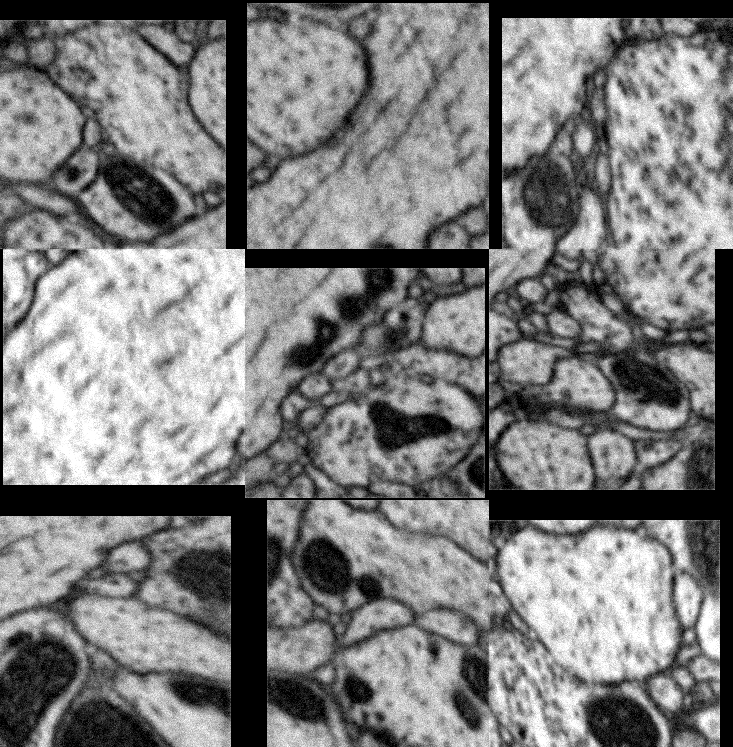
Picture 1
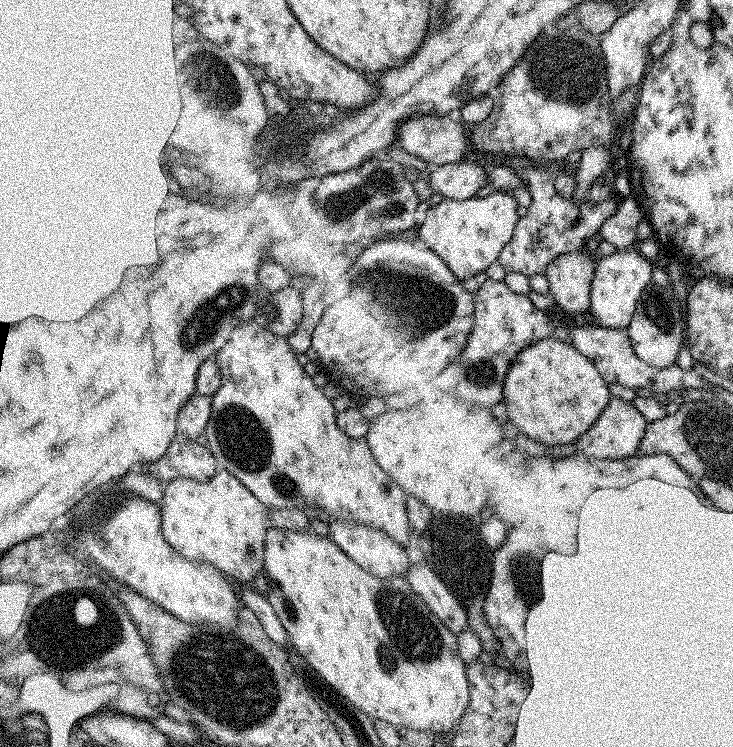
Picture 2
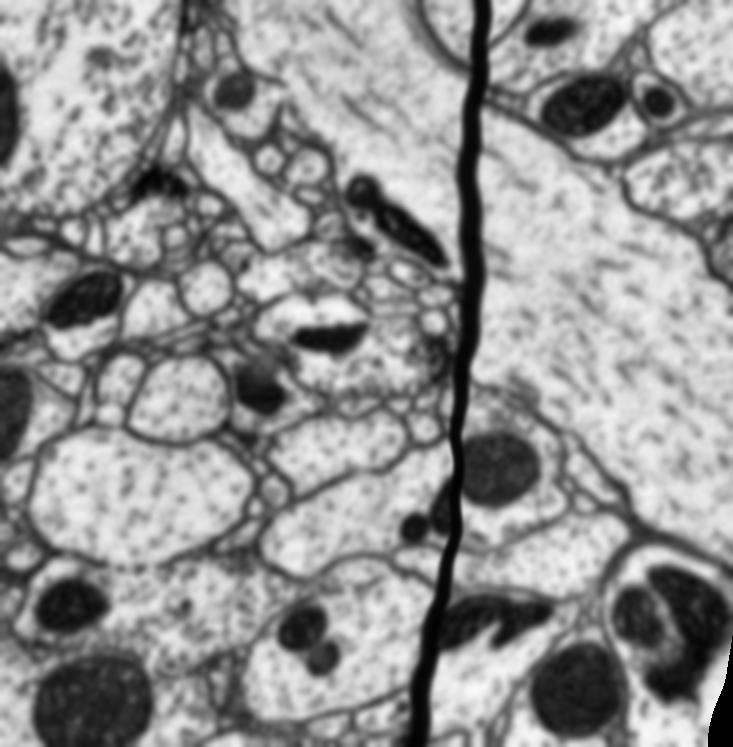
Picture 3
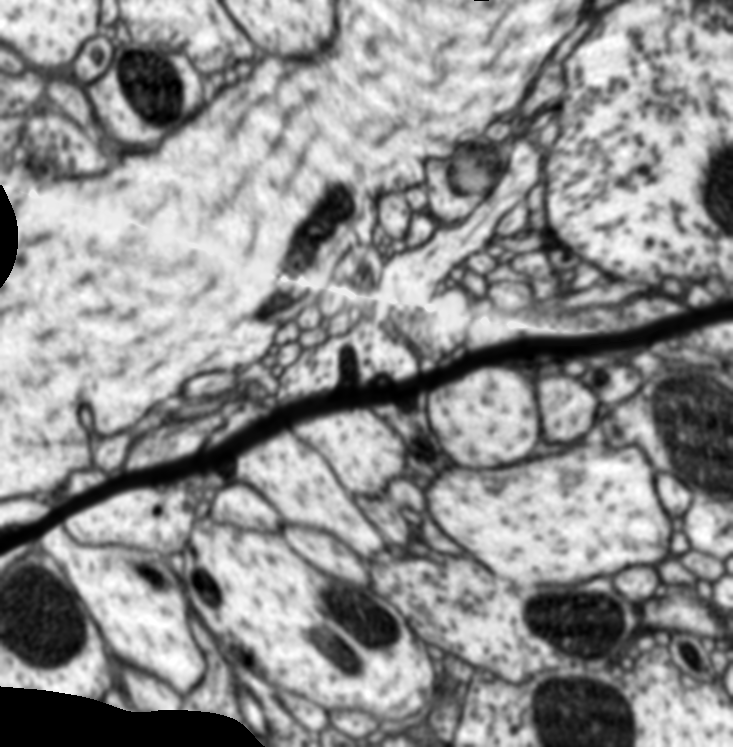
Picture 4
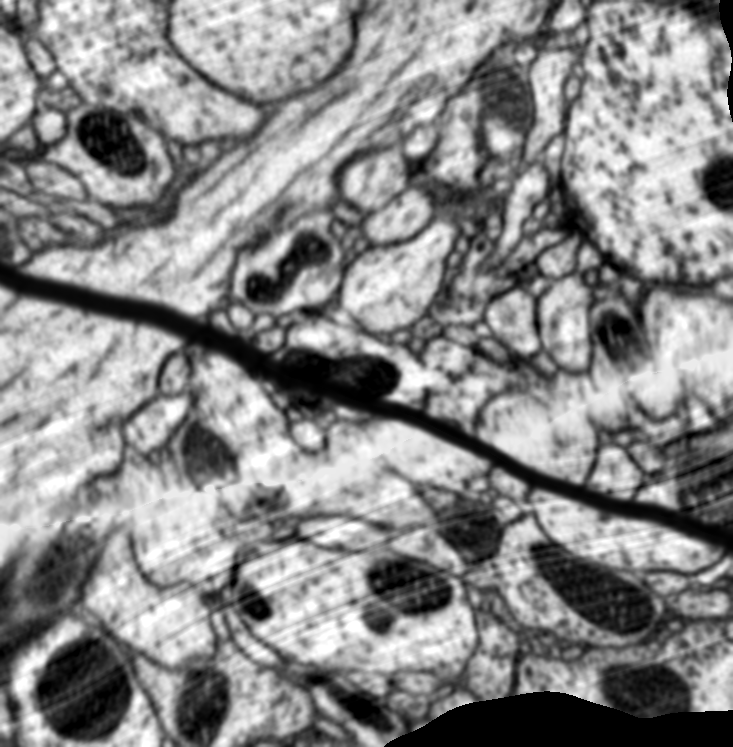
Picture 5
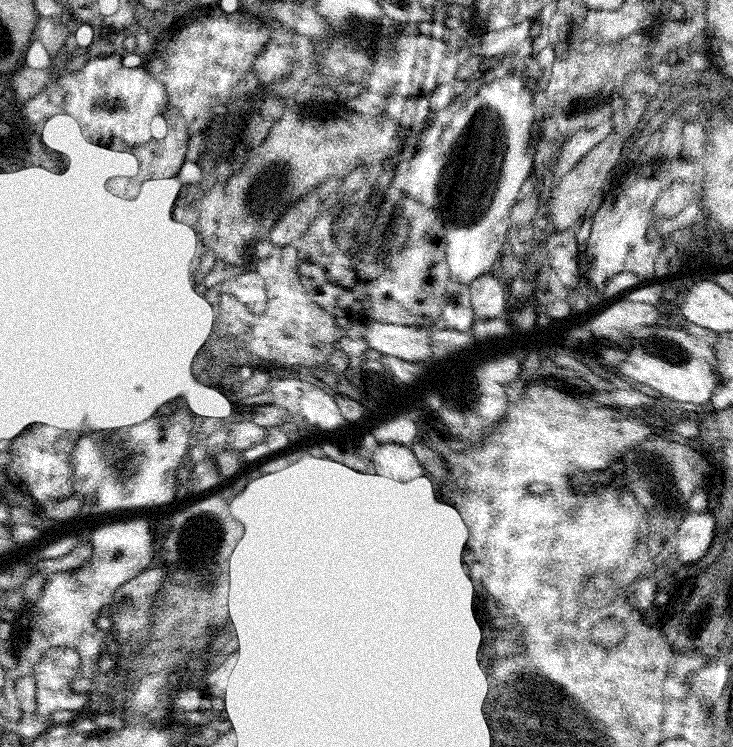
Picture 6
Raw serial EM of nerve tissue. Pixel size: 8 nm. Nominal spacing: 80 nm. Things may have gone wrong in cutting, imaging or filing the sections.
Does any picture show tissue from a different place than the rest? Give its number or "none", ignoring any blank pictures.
6

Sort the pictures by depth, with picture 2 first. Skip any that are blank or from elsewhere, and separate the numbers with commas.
2, 5, 4, 1, 3

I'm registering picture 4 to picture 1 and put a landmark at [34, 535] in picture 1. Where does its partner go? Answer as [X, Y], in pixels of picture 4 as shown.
[23, 402]

